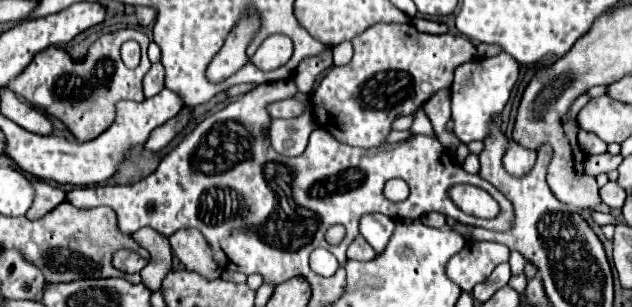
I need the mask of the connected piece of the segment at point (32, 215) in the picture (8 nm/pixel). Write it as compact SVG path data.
M24 174L24 176L32 182L32 186L34 186L34 190L36 190L36 200L34 200L32 208L30 208L28 214L26 214L28 220L38 220L38 218L46 216L48 212L52 212L58 204L64 202L64 196L66 196L64 190L54 188L52 184L48 184L48 182L44 182L44 180L36 180L36 178L32 178L30 174Z

